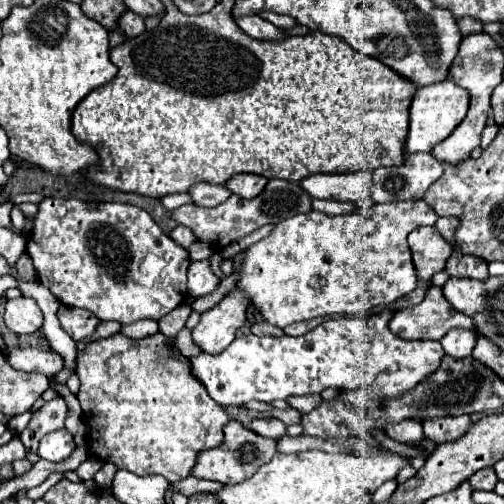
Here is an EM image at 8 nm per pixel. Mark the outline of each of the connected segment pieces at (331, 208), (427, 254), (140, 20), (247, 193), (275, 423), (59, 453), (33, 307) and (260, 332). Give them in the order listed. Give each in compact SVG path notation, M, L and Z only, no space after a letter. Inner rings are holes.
M313 200L313 210L319 210L323 214L347 214L355 210L355 204L351 202L329 202L329 200Z
M433 226L413 230L409 234L409 248L413 252L417 278L427 286L431 284L435 272L445 270L445 260L453 254L453 246Z
M125 12L121 16L119 26L125 32L125 36L133 38L133 36L139 36L141 32L145 32L145 18L143 16L137 16L135 12Z
M237 174L227 182L227 188L241 198L255 198L265 188L267 178L257 174Z
M267 418L267 420L251 420L245 424L251 432L265 436L265 438L281 438L285 434L285 424L281 420L275 418Z
M55 430L41 440L37 454L49 462L61 462L69 458L73 450L75 450L73 436L67 430Z
M21 296L15 300L7 300L5 324L15 334L33 334L41 330L43 316L39 306L31 298Z
M267 322L254 323L253 326L251 326L251 332L253 332L253 334L257 334L257 336L274 336L277 338L279 338L279 336L283 336L282 329Z

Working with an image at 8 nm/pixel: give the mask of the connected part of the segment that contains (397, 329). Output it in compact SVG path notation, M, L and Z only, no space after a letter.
M429 286L427 288L427 296L421 304L411 306L411 308L403 308L397 310L393 314L393 318L389 320L389 330L393 334L397 334L403 340L441 340L451 328L473 328L473 320L469 320L469 316L457 312L443 296L439 286Z

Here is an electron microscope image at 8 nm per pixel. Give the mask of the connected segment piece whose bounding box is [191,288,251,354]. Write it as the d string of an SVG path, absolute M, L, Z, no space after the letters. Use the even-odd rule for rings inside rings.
M231 290L215 308L201 314L199 324L191 330L193 342L205 354L223 352L235 338L237 328L247 320L245 310L251 304L245 292Z

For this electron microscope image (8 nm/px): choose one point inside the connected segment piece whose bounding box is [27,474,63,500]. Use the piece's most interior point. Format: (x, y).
(35, 493)

